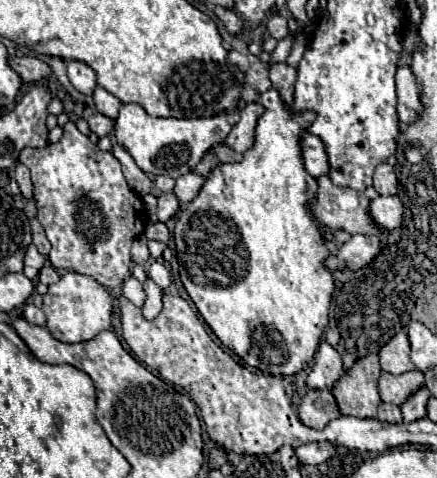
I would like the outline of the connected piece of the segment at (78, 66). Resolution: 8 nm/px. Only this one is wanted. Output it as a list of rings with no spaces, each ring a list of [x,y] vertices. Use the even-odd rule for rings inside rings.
[[[67,61],[67,75],[73,83],[73,87],[85,95],[91,95],[97,81],[95,81],[95,71],[81,61]]]

